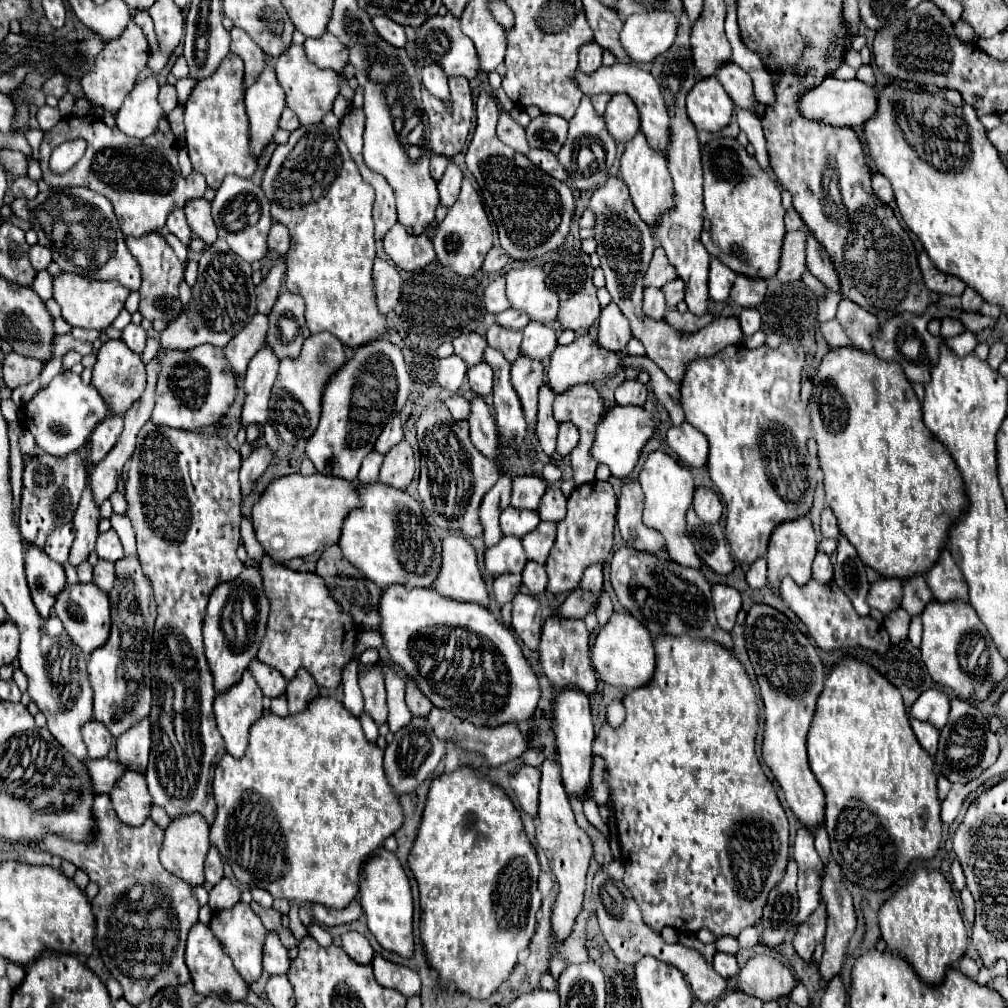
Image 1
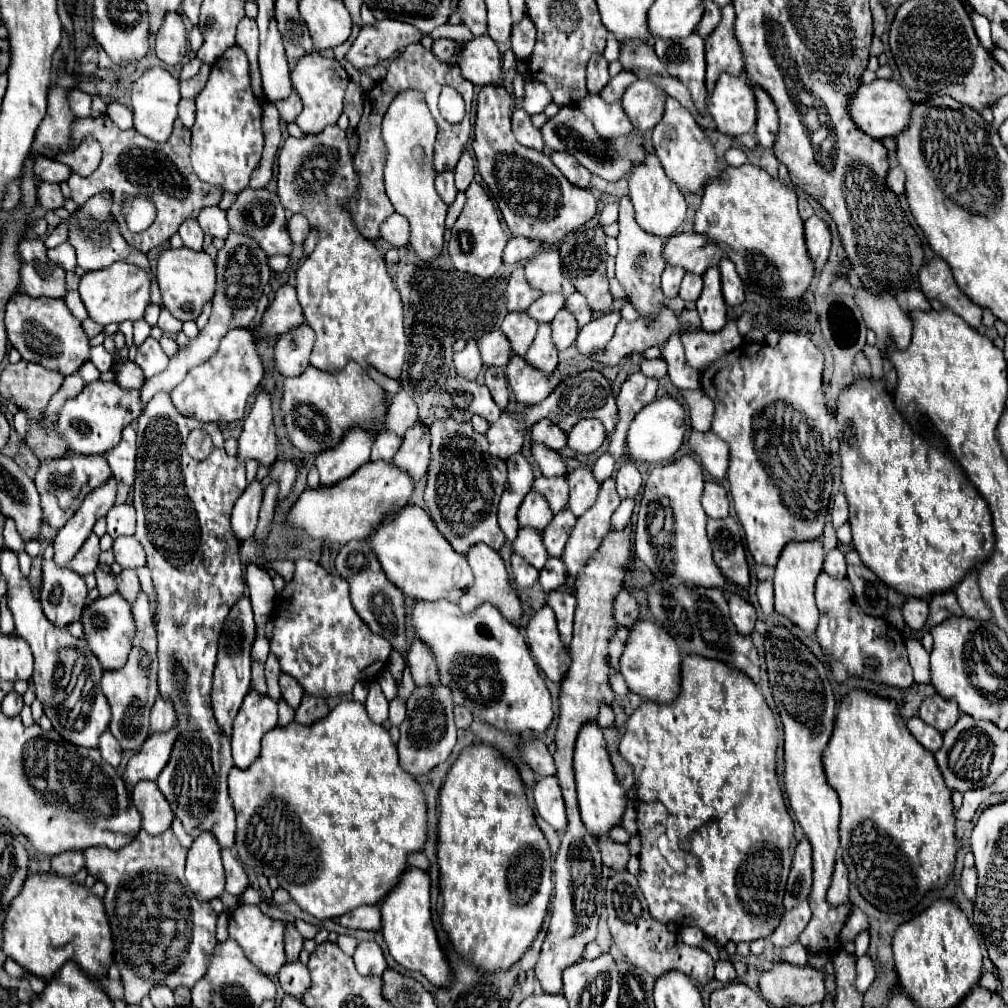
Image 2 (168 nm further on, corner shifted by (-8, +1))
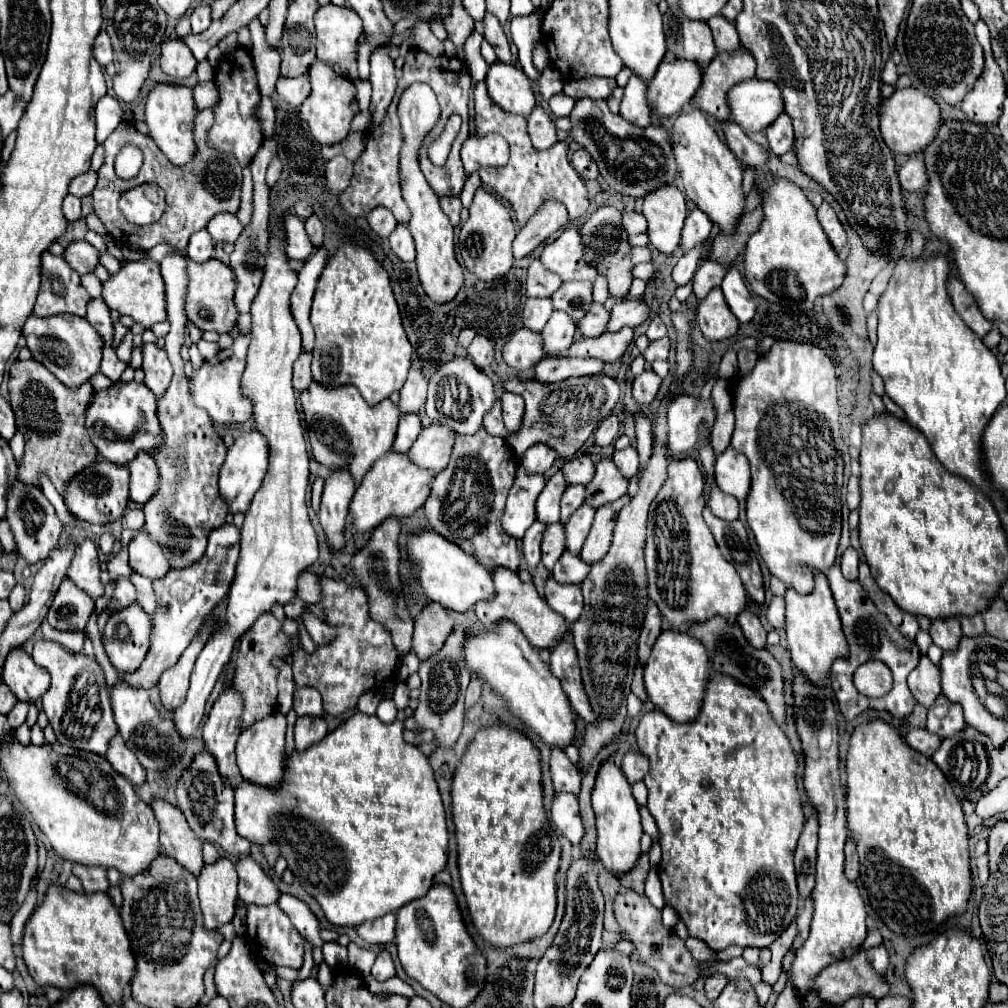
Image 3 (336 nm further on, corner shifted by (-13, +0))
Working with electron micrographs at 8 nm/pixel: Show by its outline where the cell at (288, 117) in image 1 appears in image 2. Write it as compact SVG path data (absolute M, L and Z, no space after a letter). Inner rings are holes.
M292 93L286 101L280 101L276 107L278 107L278 111L280 111L280 117L282 117L286 123L290 123L290 121L294 121L294 119L300 115L300 111L302 111L302 101L300 101L300 97L298 97L296 93Z

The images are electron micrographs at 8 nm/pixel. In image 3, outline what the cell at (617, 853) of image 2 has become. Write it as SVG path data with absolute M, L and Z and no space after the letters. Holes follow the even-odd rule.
M641 854L635 870L631 870L631 874L625 874L621 878L621 886L631 888L637 894L645 894L645 880L647 880L647 872L649 872L649 856Z

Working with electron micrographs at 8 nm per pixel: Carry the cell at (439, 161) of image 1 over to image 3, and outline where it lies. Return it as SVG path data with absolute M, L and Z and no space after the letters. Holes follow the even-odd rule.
M443 196L441 198L441 208L449 216L451 224L457 226L459 224L459 214L461 214L461 200L459 200L459 196Z

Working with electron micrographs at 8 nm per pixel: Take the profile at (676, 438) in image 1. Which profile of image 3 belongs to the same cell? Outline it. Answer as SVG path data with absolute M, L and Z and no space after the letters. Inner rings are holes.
M727 448L715 460L715 480L717 486L737 500L745 500L751 490L751 474L747 458L735 448Z

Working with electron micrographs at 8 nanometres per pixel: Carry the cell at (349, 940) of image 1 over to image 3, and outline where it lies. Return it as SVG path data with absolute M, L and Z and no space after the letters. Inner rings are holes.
M383 950L383 952L379 952L379 956L377 956L375 964L373 964L371 976L373 976L375 980L379 980L379 982L389 980L389 978L393 978L393 976L395 976L395 964L393 964L393 960L391 960L391 954L389 954L389 952L385 952L385 950Z

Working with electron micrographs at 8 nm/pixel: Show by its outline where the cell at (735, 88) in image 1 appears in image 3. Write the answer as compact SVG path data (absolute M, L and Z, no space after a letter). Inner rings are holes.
M781 114L767 130L765 130L767 138L769 138L769 146L771 152L775 152L777 156L789 152L793 148L795 136L793 136L793 126L791 126L791 118L787 114Z

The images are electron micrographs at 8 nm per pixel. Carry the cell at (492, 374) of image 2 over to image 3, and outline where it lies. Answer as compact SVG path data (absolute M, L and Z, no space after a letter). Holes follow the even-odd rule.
M505 392L503 398L503 420L509 432L517 432L521 428L521 420L523 420L523 398L511 392Z

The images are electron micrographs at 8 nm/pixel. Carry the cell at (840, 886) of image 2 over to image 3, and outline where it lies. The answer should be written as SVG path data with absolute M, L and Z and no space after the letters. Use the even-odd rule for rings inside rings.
M851 836L847 838L847 844L845 844L845 874L851 880L859 876L859 856L855 850L855 840Z

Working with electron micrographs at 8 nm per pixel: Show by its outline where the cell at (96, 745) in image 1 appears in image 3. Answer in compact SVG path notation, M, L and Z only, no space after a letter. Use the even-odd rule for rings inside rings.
M119 734L111 740L105 758L113 766L113 770L117 774L121 774L123 778L131 780L133 786L141 786L145 782L145 768L139 764L135 754L125 746L125 742L123 742L123 738L119 738Z

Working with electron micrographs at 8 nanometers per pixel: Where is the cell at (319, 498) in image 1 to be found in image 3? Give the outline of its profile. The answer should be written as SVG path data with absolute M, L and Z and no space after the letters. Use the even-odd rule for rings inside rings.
M387 452L373 464L365 480L361 482L361 486L355 490L355 496L351 500L351 512L349 512L353 528L357 532L369 532L391 514L399 518L411 516L429 498L433 478L435 478L435 472L419 468L407 454Z

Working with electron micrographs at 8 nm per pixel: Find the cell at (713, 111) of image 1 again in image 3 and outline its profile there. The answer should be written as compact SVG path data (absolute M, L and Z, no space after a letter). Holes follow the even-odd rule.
M747 80L729 92L731 120L745 132L761 132L783 114L783 96L771 80Z

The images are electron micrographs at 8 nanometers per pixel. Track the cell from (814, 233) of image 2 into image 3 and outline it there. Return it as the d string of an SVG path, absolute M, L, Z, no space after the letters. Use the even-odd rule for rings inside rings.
M823 202L823 204L817 208L817 216L819 216L819 222L821 222L821 226L823 226L827 238L831 240L831 244L833 244L835 250L839 252L839 250L845 246L845 242L847 242L847 234L845 234L845 230L843 230L843 226L841 226L841 222L839 222L835 210L833 210L827 202Z

